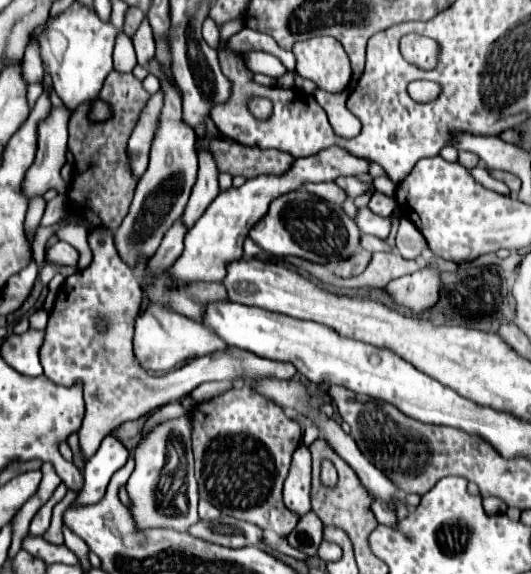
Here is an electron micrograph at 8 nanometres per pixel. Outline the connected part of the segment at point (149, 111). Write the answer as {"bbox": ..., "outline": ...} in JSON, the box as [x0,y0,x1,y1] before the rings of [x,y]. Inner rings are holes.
{"bbox":[128,91,162,179],"outline":[[[158,91],[148,99],[128,141],[128,161],[130,161],[132,175],[136,179],[140,179],[144,169],[148,167],[148,151],[154,137],[154,123],[158,121],[160,107],[162,107],[162,91]]]}

